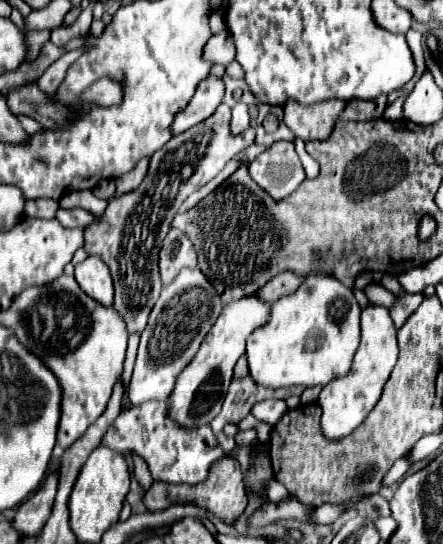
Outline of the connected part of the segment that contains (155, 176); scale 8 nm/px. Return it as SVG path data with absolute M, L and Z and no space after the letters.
M219 105L209 119L171 137L169 145L163 145L157 153L153 153L149 173L143 183L135 191L127 191L111 199L103 217L85 229L83 247L89 255L101 255L101 259L109 265L115 285L113 307L123 315L129 333L145 329L147 317L161 293L163 285L157 267L159 249L181 203L213 179L231 157L255 141L253 127L245 133L233 135L229 129L229 117L231 109L227 105Z

